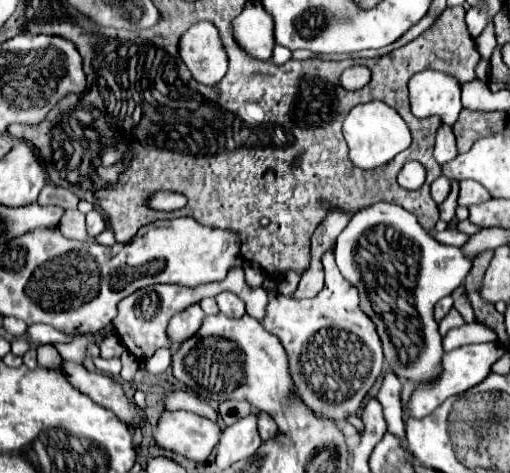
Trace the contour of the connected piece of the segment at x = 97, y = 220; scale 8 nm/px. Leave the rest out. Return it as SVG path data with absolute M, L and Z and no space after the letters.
M92 210L86 214L86 228L88 228L90 236L98 236L100 232L104 232L108 228L108 224L106 224L106 218L98 210Z

